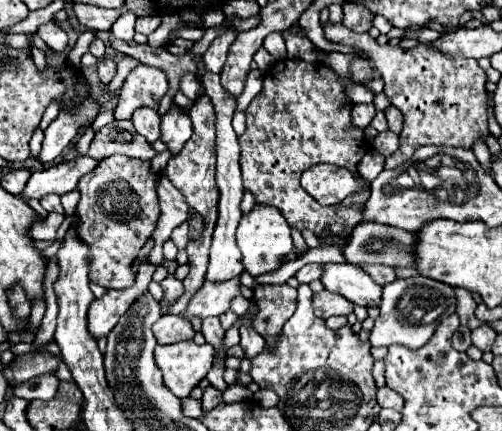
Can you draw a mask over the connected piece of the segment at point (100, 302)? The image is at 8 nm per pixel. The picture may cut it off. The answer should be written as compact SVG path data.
M143 262L139 268L133 286L124 289L108 289L101 298L95 298L89 306L89 332L99 338L107 336L117 320L127 312L141 294L147 292L147 286L151 282L151 276L155 272L155 266Z

